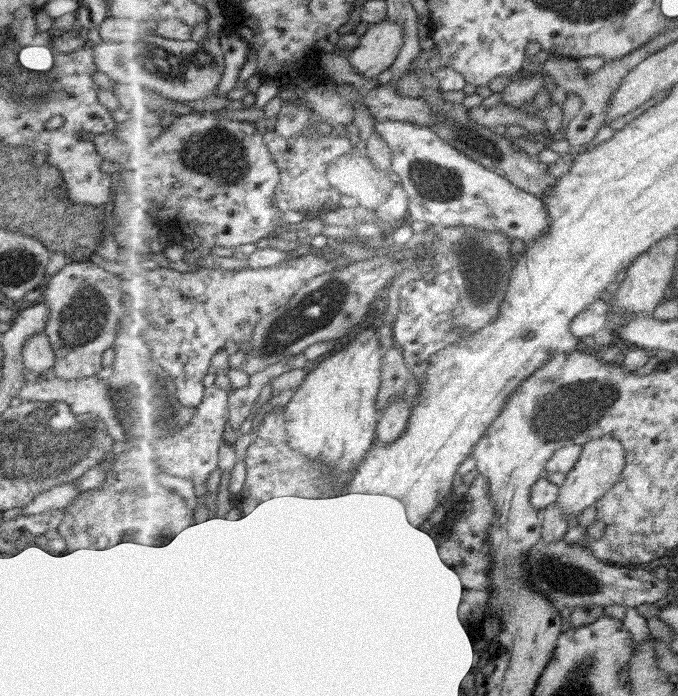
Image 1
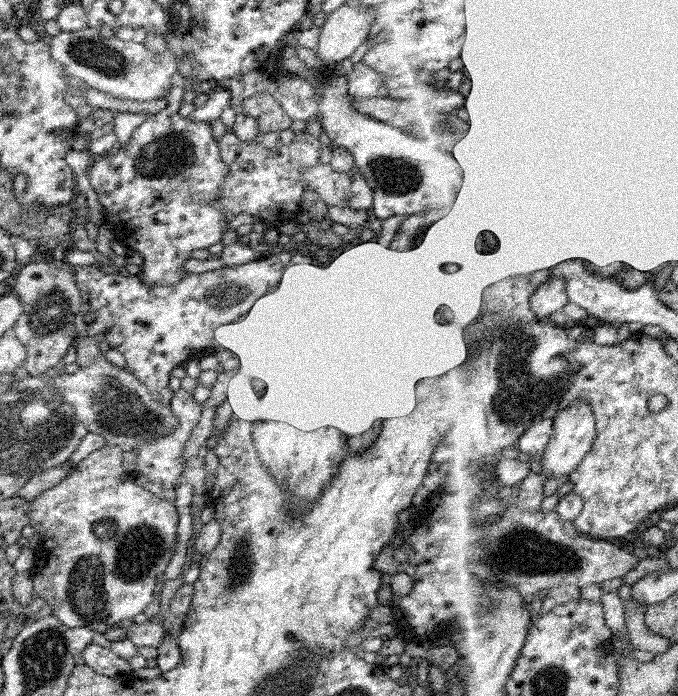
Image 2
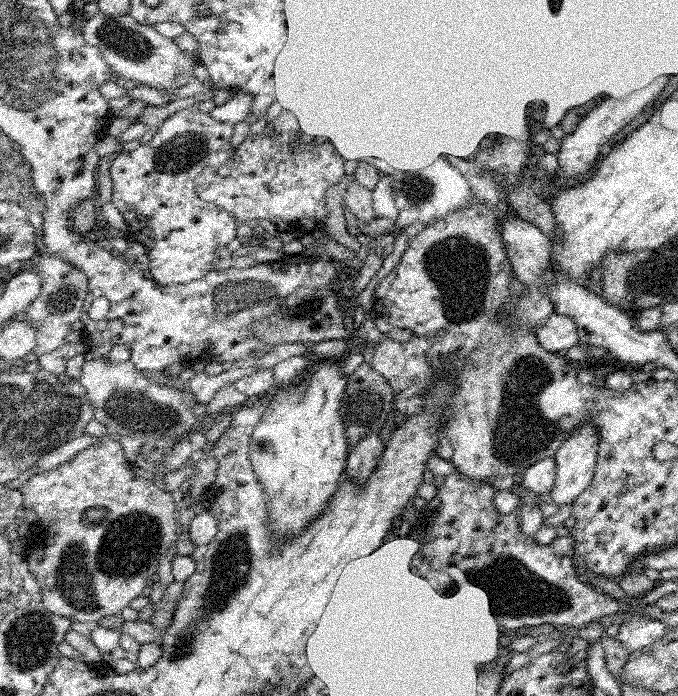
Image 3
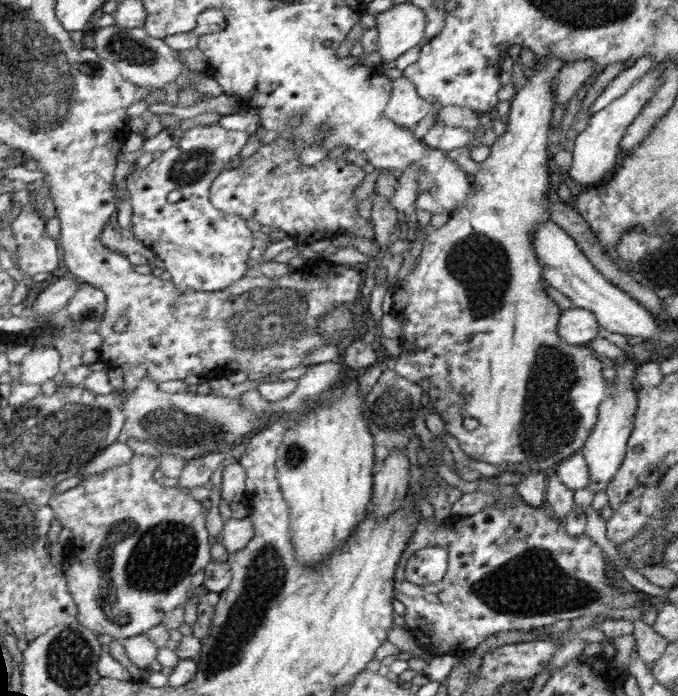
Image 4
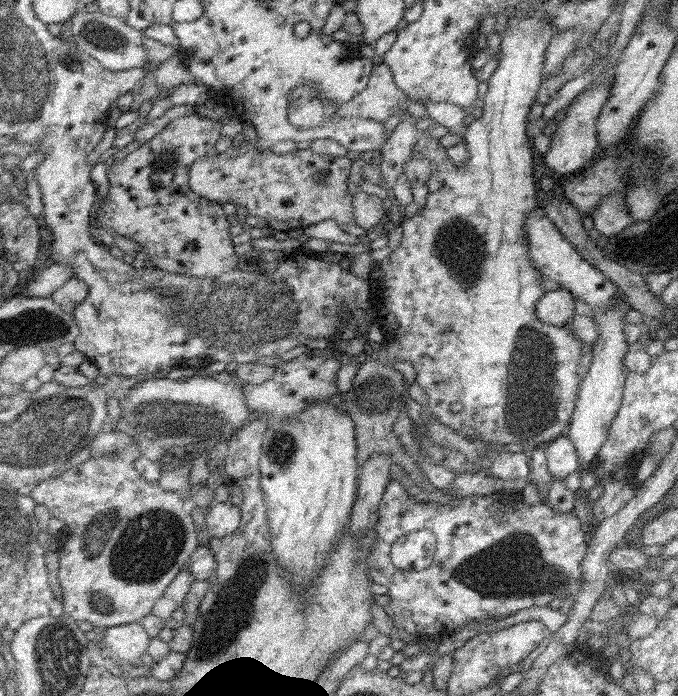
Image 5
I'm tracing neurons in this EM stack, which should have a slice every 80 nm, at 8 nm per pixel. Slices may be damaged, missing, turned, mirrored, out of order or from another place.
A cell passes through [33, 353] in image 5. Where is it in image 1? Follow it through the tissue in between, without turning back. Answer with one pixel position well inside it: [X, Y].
[38, 356]

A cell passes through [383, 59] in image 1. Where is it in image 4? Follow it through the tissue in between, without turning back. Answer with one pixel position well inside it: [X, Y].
[401, 29]

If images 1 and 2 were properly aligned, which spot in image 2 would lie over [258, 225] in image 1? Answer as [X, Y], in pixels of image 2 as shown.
[221, 226]

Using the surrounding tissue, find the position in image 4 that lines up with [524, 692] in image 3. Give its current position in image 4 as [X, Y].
[562, 687]

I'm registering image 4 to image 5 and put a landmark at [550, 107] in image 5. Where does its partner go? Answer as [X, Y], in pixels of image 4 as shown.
[572, 125]

